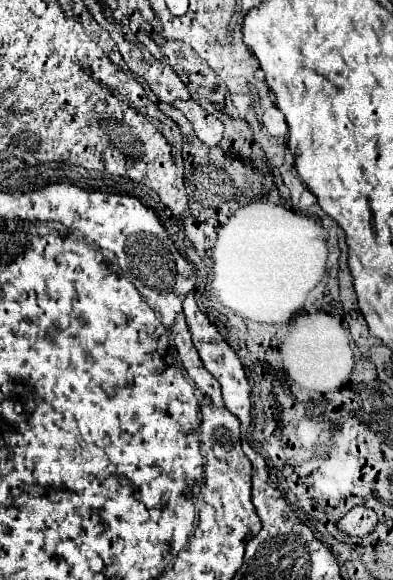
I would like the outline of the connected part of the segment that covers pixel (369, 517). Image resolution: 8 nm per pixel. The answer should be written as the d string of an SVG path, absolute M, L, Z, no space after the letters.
M355 506L337 522L337 528L351 536L365 536L373 532L375 524L377 524L377 514L371 508Z

